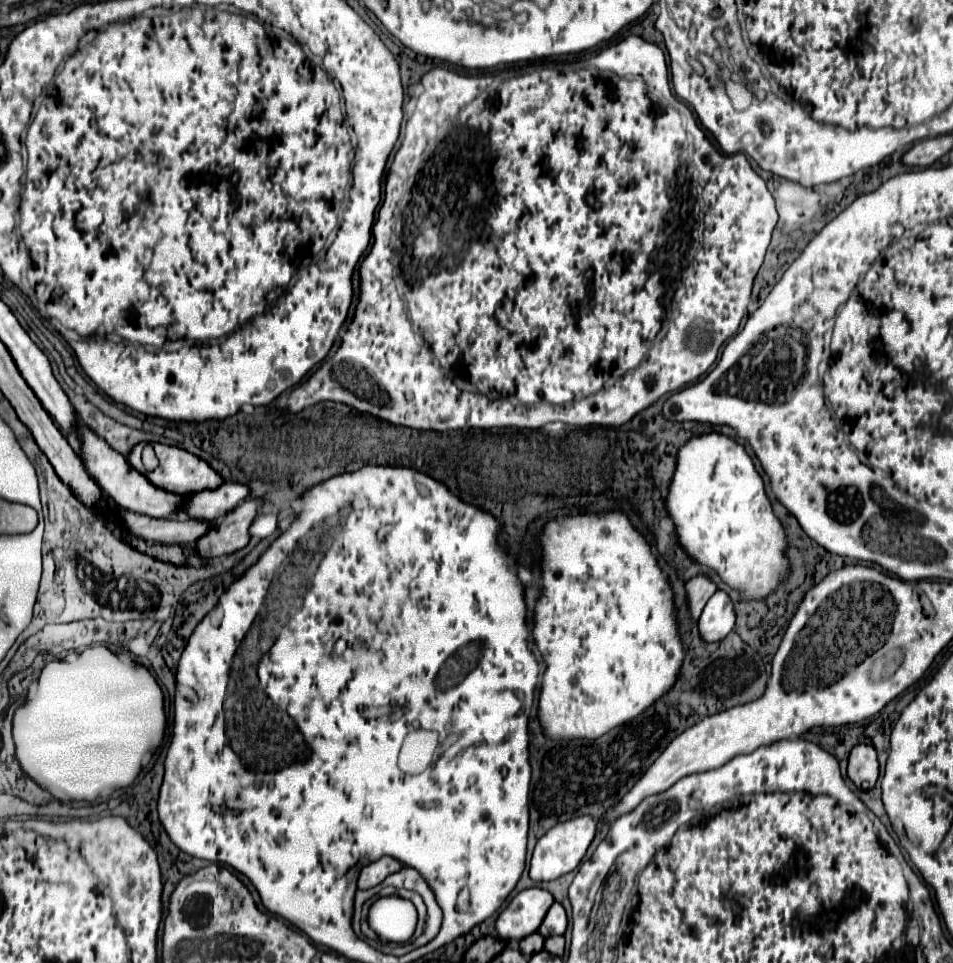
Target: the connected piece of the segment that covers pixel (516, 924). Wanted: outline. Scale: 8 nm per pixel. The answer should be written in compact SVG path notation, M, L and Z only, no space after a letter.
M529 888L519 892L509 902L509 906L497 916L497 938L513 944L537 932L543 916L547 914L553 902L553 896L543 888Z

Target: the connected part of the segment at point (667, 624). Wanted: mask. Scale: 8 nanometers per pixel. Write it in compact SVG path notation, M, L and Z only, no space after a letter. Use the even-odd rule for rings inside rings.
M609 512L603 516L573 516L573 518L561 518L551 520L541 536L543 542L543 596L535 608L535 628L533 638L535 644L547 664L547 670L543 674L543 686L539 696L539 720L543 724L543 732L551 738L599 738L611 728L629 722L637 714L641 714L647 706L651 706L657 698L661 698L671 684L677 678L677 672L683 662L683 644L677 634L675 624L675 608L673 608L673 592L661 574L657 560L651 552L651 546L647 540L631 526L627 516L623 512Z

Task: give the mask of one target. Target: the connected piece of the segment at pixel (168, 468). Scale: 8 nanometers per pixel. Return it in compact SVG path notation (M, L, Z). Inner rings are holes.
M143 442L137 444L129 454L127 454L127 462L137 470L137 472L143 472L143 476L147 476L147 480L151 480L151 484L155 484L157 488L163 488L165 492L173 492L173 494L189 494L189 492L199 492L199 490L205 490L205 488L217 488L223 480L221 476L203 460L199 460L195 454L183 450L183 448L177 448L177 446L165 446L165 444L151 444L155 448L155 454L159 458L159 466L155 470L145 470L143 462L141 462L141 452L143 452Z

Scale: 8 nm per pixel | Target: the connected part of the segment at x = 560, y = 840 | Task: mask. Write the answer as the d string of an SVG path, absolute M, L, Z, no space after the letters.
M581 816L575 820L567 820L565 824L557 824L555 828L551 828L545 836L539 838L535 850L533 850L533 858L531 858L531 868L529 868L529 876L535 882L551 882L571 870L575 870L581 862L581 858L585 856L593 836L595 836L595 820L589 816Z

